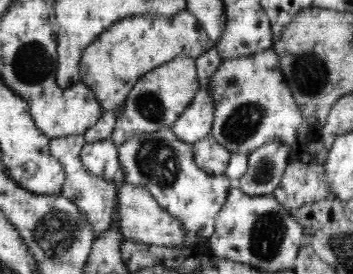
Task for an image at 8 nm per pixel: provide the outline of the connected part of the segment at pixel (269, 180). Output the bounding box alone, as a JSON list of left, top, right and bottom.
[235,139,290,196]

